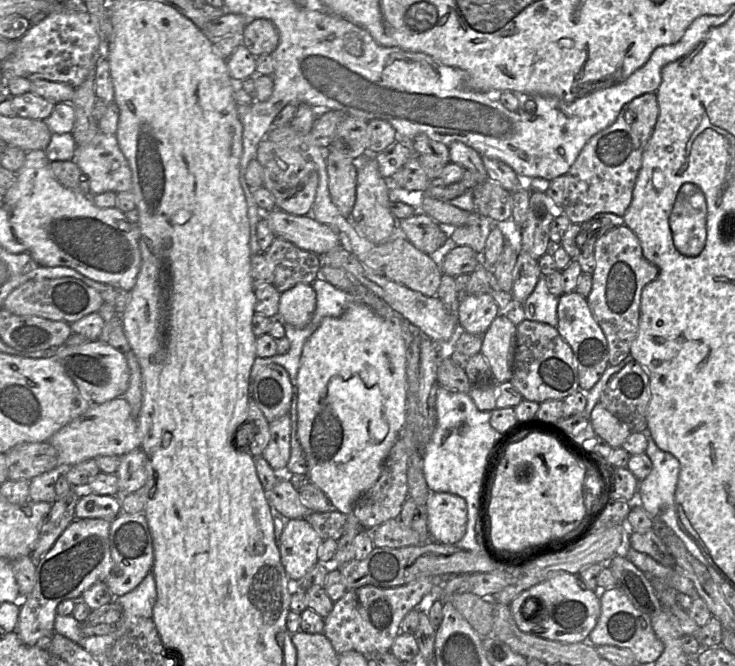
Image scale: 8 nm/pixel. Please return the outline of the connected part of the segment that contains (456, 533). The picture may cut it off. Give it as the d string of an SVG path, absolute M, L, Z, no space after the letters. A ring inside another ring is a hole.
M430 491L426 509L428 531L433 541L455 545L464 537L468 511L462 497Z

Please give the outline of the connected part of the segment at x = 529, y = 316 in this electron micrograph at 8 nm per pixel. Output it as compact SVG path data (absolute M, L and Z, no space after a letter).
M541 277L533 292L523 303L525 319L556 328L558 301L559 298L549 293L545 279Z

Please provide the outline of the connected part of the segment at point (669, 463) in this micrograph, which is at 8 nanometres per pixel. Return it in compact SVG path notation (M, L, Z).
M646 431L645 434L647 437L646 454L652 461L652 471L639 483L637 502L646 510L654 522L661 523L673 532L684 543L690 554L692 554L700 563L702 563L707 569L714 569L708 563L708 560L697 542L688 531L684 529L678 517L675 503L676 490L680 475L680 463L678 459L669 452L661 450L655 443L649 431Z

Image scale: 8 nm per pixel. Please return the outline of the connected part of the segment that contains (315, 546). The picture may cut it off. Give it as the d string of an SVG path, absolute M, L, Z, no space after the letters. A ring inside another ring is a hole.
M292 519L286 524L280 539L280 555L294 585L318 562L318 552L323 541L305 519Z

